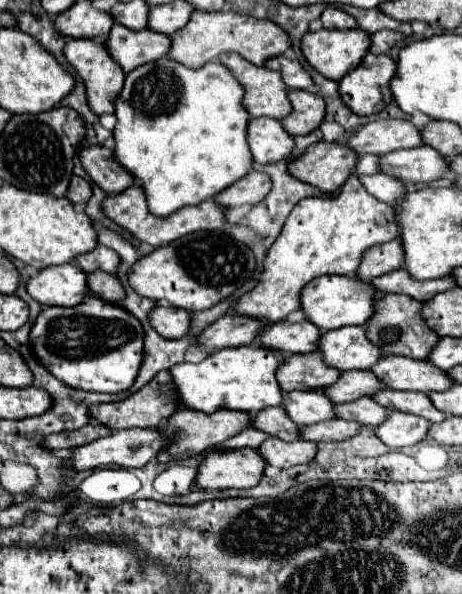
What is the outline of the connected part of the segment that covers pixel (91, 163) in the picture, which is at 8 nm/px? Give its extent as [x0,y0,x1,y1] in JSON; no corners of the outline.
[79,146,135,194]

